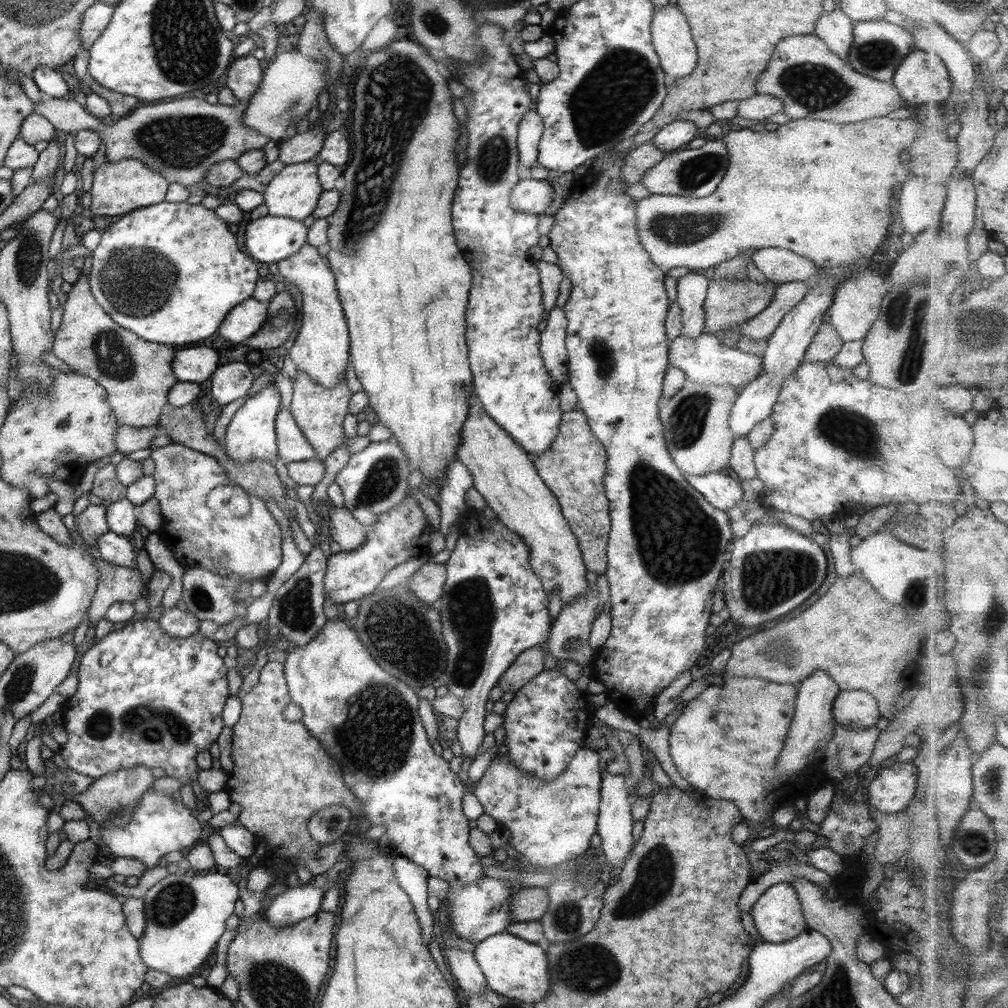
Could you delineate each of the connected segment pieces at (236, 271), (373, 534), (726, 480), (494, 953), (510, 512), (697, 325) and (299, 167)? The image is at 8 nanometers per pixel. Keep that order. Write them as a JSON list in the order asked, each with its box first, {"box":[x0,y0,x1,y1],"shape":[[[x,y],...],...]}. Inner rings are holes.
[{"box":[89,202,258,346],"shape":[[[160,202],[159,204],[151,205],[147,208],[140,208],[126,215],[118,222],[114,222],[101,232],[101,241],[99,245],[93,250],[89,259],[91,271],[89,274],[89,283],[91,286],[92,294],[98,301],[98,304],[116,321],[122,328],[127,331],[134,331],[142,340],[165,344],[165,346],[190,346],[191,343],[198,342],[199,340],[206,340],[212,336],[224,320],[224,317],[230,312],[237,304],[243,300],[250,298],[255,291],[258,279],[258,271],[254,259],[248,257],[244,252],[240,251],[236,243],[236,235],[228,229],[228,224],[221,220],[214,212],[208,210],[202,204],[187,204],[180,202],[173,204],[170,202]]]},{"box":[324,495,434,607],"shape":[[[406,495],[395,507],[381,512],[371,528],[368,529],[366,540],[356,550],[334,553],[327,560],[327,570],[324,576],[324,596],[330,598],[339,607],[342,607],[346,602],[358,601],[366,595],[375,593],[384,577],[396,566],[409,560],[417,562],[421,558],[426,558],[431,534],[434,531],[434,528],[426,521],[426,516],[418,501],[410,495]]]},{"box":[685,472,743,510],"shape":[[[711,472],[702,476],[686,475],[685,479],[712,505],[720,510],[743,505],[743,490],[741,481],[736,481],[730,475]]]},{"box":[475,932,551,1004],"shape":[[[508,932],[487,936],[477,943],[475,959],[486,975],[489,988],[506,998],[536,1004],[551,991],[546,944],[534,944]]]},{"box":[457,401,587,603],"shape":[[[471,401],[466,420],[462,423],[461,441],[457,448],[457,459],[470,471],[473,487],[482,494],[486,504],[511,531],[514,531],[528,548],[528,562],[536,576],[540,577],[544,591],[550,596],[556,594],[564,603],[578,600],[586,590],[587,569],[582,561],[580,546],[561,511],[561,504],[554,493],[544,484],[537,473],[532,457],[487,414],[479,408],[478,402]]]},{"box":[677,271,709,338],"shape":[[[688,271],[677,279],[677,303],[682,311],[682,335],[698,338],[705,330],[703,304],[709,287],[709,279],[696,271]]]},{"box":[262,156,324,221],"shape":[[[316,156],[300,164],[285,165],[267,184],[262,195],[264,204],[268,207],[269,216],[280,216],[302,221],[314,213],[324,191],[317,175],[319,163],[319,157]]]}]

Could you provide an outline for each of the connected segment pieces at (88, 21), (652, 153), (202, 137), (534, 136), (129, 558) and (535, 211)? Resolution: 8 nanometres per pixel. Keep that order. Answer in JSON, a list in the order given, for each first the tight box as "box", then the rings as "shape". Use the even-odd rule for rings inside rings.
[{"box":[79,1,115,50],"shape":[[[96,1],[90,8],[87,8],[81,16],[79,30],[81,48],[90,50],[95,40],[106,30],[110,24],[115,6],[104,2]]]},{"box":[621,140,666,185],"shape":[[[652,140],[642,144],[642,146],[632,149],[625,156],[625,163],[621,170],[622,180],[629,185],[642,182],[644,174],[646,174],[654,165],[658,164],[666,153],[658,149],[654,149]]]},{"box":[36,94,270,186],"shape":[[[42,94],[42,100],[36,106],[36,113],[44,116],[46,120],[54,125],[55,130],[64,133],[76,134],[84,130],[98,133],[102,144],[106,146],[106,160],[118,162],[122,159],[133,158],[141,160],[148,168],[161,174],[169,183],[192,186],[205,180],[206,171],[214,163],[221,160],[233,160],[244,152],[250,150],[262,150],[270,139],[256,133],[254,128],[247,128],[241,121],[246,112],[249,102],[240,101],[236,106],[223,106],[222,104],[212,105],[206,102],[205,98],[178,98],[172,102],[160,102],[160,104],[142,104],[134,108],[134,111],[127,116],[122,116],[116,124],[103,124],[102,120],[90,115],[82,104],[64,98],[52,98]]]},{"box":[517,110,545,168],"shape":[[[535,110],[526,112],[519,122],[517,144],[519,163],[526,168],[538,165],[538,146],[544,133],[545,126],[542,118]]]},{"box":[96,530,137,569],"shape":[[[109,530],[99,538],[96,547],[100,550],[102,561],[110,565],[137,569],[136,550],[125,536]]]},{"box":[510,180,554,216],"shape":[[[519,180],[510,191],[510,207],[518,213],[543,216],[552,203],[554,191],[547,180]]]}]

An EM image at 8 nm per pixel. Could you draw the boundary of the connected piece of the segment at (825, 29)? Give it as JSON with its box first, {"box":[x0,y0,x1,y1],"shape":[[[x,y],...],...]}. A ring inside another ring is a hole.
{"box":[813,9,854,65],"shape":[[[834,9],[823,12],[815,23],[813,34],[821,38],[848,65],[847,56],[853,41],[854,21],[842,9]]]}

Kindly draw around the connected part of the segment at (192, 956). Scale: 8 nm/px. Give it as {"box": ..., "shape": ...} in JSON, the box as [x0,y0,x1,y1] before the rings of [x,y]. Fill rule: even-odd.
{"box":[139,871,238,978],"shape":[[[224,871],[193,876],[170,873],[160,880],[144,898],[146,928],[139,940],[143,963],[174,978],[192,974],[216,948],[226,920],[234,914],[238,894],[238,885]]]}

